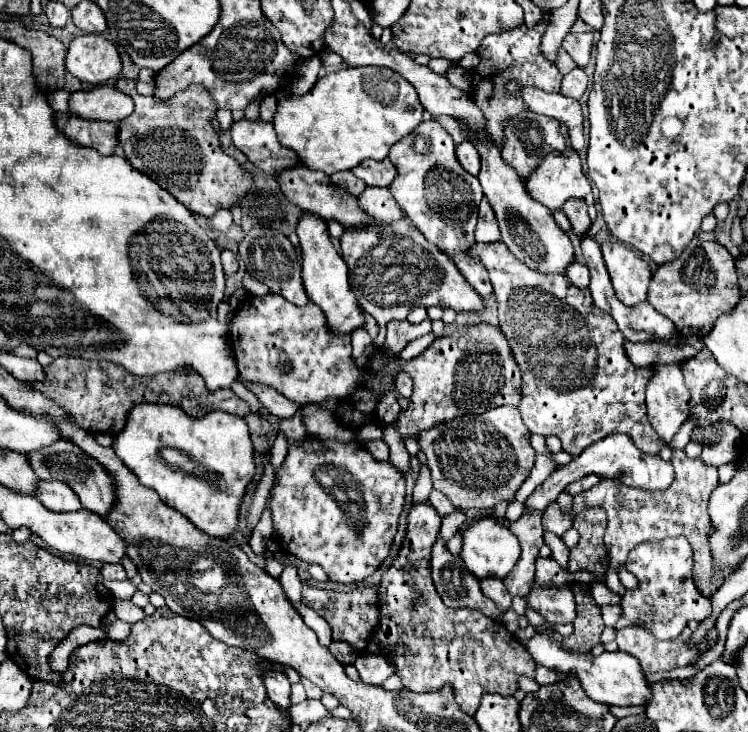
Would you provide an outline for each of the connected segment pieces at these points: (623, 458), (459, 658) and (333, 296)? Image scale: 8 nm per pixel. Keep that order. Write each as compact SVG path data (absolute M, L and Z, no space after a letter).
M606 436L600 442L595 442L592 446L584 448L584 452L580 456L576 456L570 464L556 466L556 472L542 486L538 486L534 490L534 494L528 496L526 508L532 512L534 510L540 510L540 512L546 510L546 506L556 502L560 492L570 482L576 482L588 474L598 474L600 478L618 478L620 482L624 482L632 488L642 488L642 490L664 490L674 480L674 468L670 462L662 460L660 456L644 454L642 450L638 450L634 446L632 440L628 440L628 436Z
M422 502L412 506L408 514L408 524L406 524L406 538L400 548L400 552L394 556L392 564L382 576L380 582L380 628L376 630L370 652L382 652L384 656L390 658L390 662L396 664L396 672L402 678L404 686L412 692L436 692L442 690L446 684L452 686L454 690L454 700L464 710L466 714L474 716L480 696L484 692L498 692L498 694L514 694L516 692L516 676L526 674L534 676L534 660L528 656L528 650L516 640L514 634L500 622L494 622L492 618L484 616L480 610L472 608L462 608L462 610L452 610L444 606L440 600L438 592L432 586L430 578L430 548L438 538L440 530L440 514L434 510L430 502Z
M304 212L298 220L296 234L300 238L300 250L302 250L302 280L308 298L322 308L322 312L328 316L328 324L332 332L336 334L350 334L358 326L362 326L364 316L358 308L358 302L354 294L350 292L348 284L348 268L342 256L332 246L328 226L318 216L312 216L312 212Z

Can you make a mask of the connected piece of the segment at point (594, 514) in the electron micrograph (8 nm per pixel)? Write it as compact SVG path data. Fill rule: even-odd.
M600 508L584 510L576 514L572 520L574 528L580 534L580 542L570 550L568 572L586 570L604 580L608 572L606 548L602 542L602 536L606 532L606 512Z

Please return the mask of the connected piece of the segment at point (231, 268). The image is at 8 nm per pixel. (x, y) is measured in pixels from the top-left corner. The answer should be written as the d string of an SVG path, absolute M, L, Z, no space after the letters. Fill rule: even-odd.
M222 250L222 268L224 268L226 276L236 274L236 270L238 270L238 260L230 250Z

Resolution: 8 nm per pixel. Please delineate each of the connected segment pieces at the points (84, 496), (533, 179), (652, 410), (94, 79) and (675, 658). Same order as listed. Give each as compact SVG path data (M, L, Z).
M58 440L56 444L30 454L30 464L42 480L66 482L78 494L82 508L96 512L98 516L108 516L108 512L116 504L116 482L110 476L110 472L106 472L102 464L92 460L92 456L84 454L82 448L78 448L70 440Z
M568 148L564 150L564 158L561 156L562 152L549 153L526 180L532 198L550 210L560 210L568 198L584 198L590 192L590 182L582 174L578 152Z
M678 364L652 366L654 376L646 386L646 404L652 428L670 446L688 414L688 388Z
M84 34L70 42L66 70L82 82L100 84L116 78L122 62L116 46L102 34Z
M622 628L622 630L616 630L618 650L636 656L640 660L640 664L642 664L642 670L648 672L648 674L652 674L652 672L668 672L668 670L682 668L682 666L694 666L704 654L704 652L698 650L698 646L706 644L706 650L714 648L716 642L718 642L718 630L710 628L708 634L696 644L690 644L690 640L692 640L692 630L690 628L686 628L680 636L676 636L672 640L660 640L660 638L652 636L652 632L648 632L644 628Z

